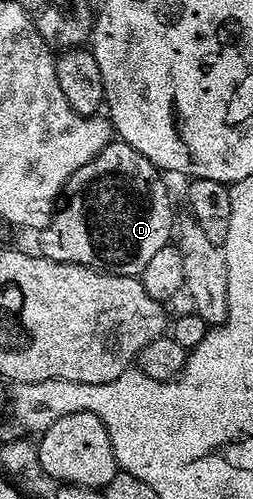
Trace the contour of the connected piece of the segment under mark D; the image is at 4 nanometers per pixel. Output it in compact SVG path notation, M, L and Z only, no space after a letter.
M120 141L109 143L65 184L63 202L54 210L53 220L39 232L40 254L56 263L96 267L110 275L140 276L141 271L147 269L147 261L151 261L159 249L170 246L175 235L173 199L161 178L163 175L159 168L143 157L139 149Z

